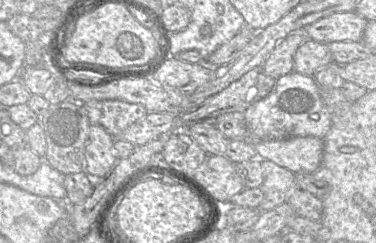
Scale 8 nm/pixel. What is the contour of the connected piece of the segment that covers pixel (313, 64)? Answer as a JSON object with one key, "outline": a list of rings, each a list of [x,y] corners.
{"outline":[[[312,39],[302,43],[294,54],[294,71],[313,76],[317,70],[333,62],[327,43]]]}

